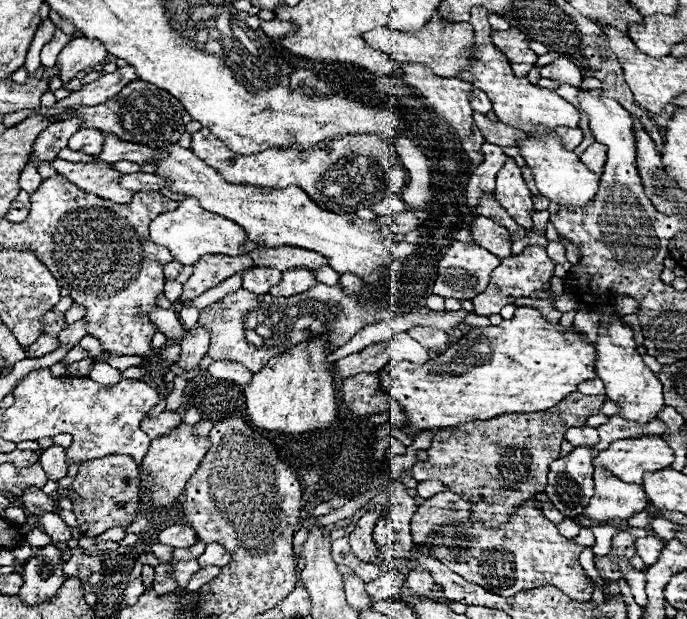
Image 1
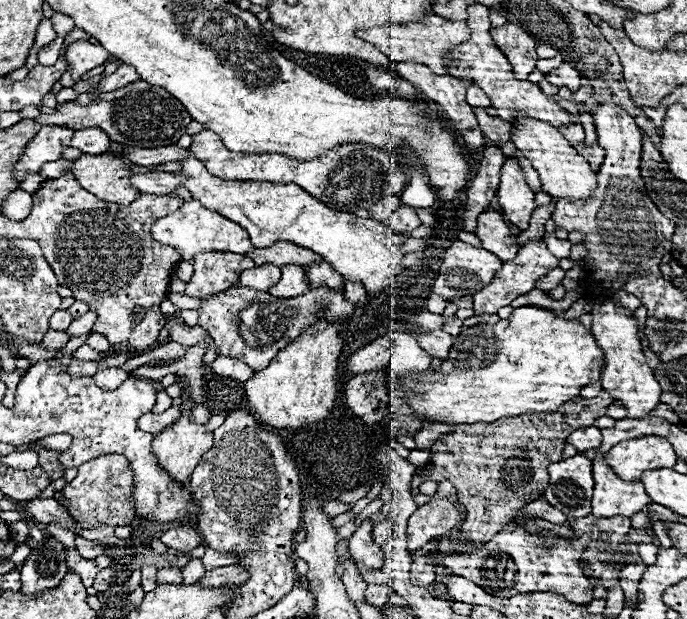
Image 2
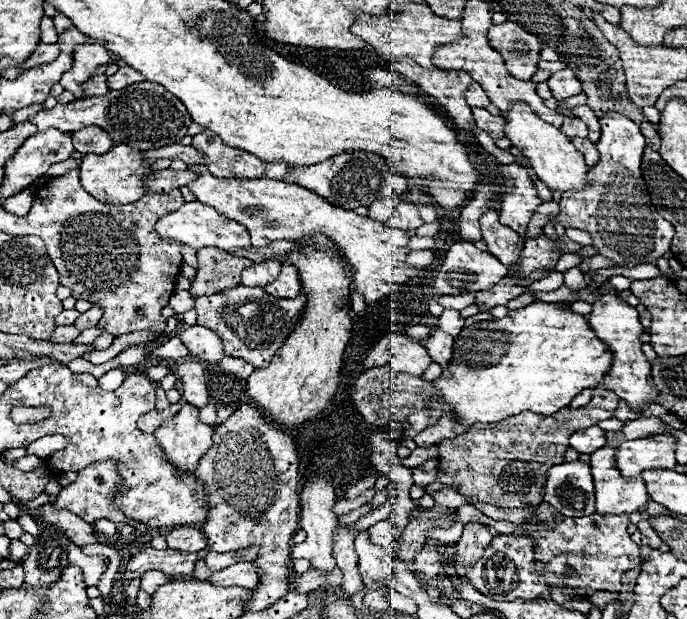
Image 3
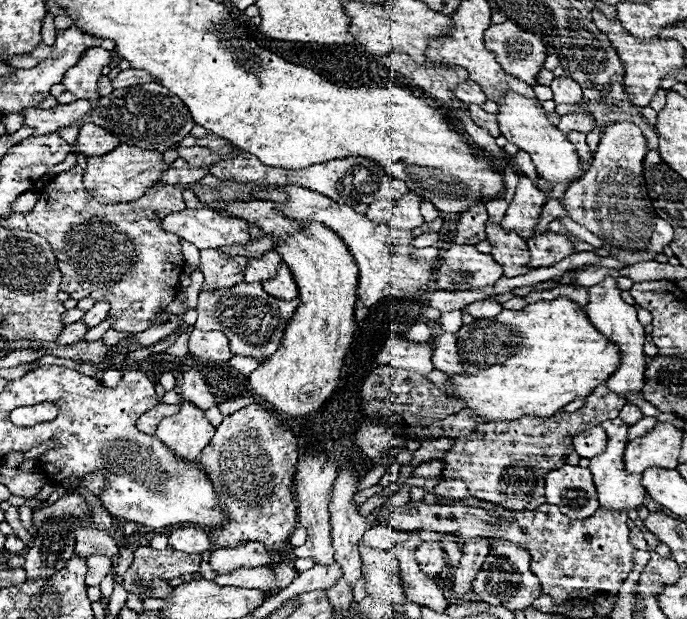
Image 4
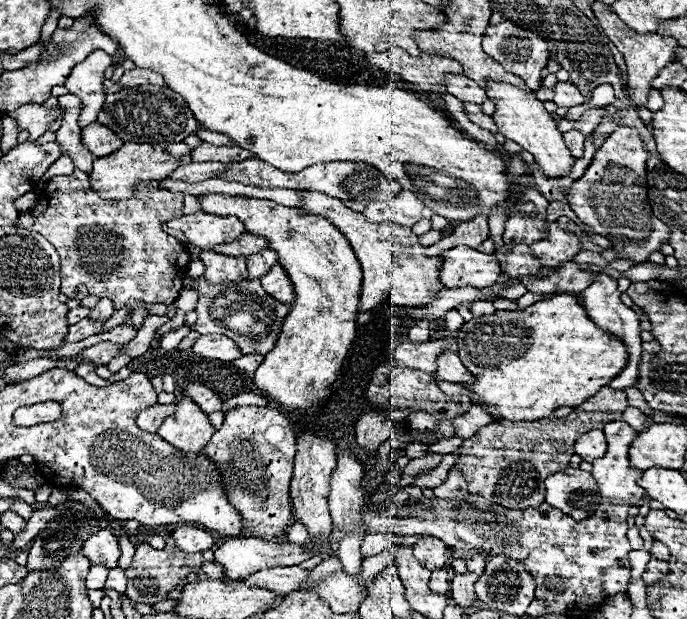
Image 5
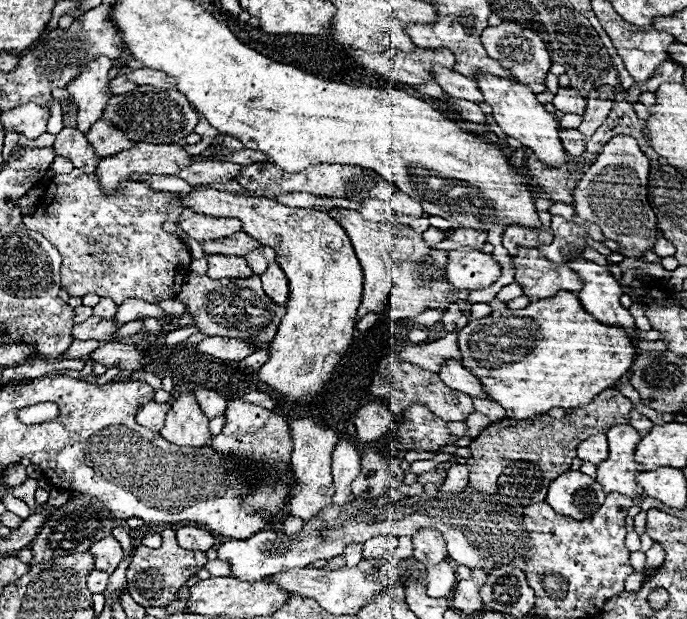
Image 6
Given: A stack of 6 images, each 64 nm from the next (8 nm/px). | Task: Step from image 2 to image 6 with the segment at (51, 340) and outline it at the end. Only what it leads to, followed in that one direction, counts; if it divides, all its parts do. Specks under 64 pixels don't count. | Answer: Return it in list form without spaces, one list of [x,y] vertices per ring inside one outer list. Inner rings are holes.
[[[92,316],[90,320],[76,324],[72,328],[72,336],[74,340],[98,340],[100,346],[104,346],[106,342],[112,340],[112,334],[118,330],[120,326],[114,322],[114,318],[108,320],[98,320],[96,316]]]

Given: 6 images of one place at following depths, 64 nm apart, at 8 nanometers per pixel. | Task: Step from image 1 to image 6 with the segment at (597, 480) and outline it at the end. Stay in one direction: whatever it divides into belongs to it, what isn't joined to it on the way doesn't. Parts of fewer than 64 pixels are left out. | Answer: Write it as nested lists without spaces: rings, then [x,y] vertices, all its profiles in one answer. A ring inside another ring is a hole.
[[[630,424],[614,426],[606,436],[610,444],[610,456],[598,464],[596,480],[602,484],[606,494],[618,492],[630,498],[642,496],[644,492],[634,480],[634,474],[638,468],[642,468],[634,458],[636,444],[642,440],[642,436]]]

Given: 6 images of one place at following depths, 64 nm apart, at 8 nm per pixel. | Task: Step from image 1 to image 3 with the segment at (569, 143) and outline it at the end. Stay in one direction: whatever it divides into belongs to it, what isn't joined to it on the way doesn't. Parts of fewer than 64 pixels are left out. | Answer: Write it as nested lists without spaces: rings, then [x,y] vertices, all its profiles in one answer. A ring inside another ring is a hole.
[[[566,116],[560,130],[562,130],[568,138],[572,138],[572,136],[582,136],[582,138],[586,138],[586,136],[588,136],[588,126],[586,126],[580,118],[574,118],[574,116]]]

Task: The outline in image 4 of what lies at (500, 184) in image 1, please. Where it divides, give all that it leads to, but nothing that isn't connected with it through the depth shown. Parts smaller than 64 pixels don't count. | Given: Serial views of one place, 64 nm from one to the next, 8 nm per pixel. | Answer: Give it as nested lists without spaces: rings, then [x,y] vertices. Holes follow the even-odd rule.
[[[520,174],[516,194],[506,210],[502,228],[506,232],[516,232],[524,240],[530,240],[534,236],[534,228],[540,220],[544,204],[546,204],[544,192],[538,190],[524,174]]]

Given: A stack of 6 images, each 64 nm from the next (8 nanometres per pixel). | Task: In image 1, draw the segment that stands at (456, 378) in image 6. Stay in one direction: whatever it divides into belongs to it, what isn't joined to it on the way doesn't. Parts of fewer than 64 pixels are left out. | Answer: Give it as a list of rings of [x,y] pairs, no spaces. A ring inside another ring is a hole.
[[[414,326],[408,330],[424,348],[428,350],[436,350],[438,354],[442,354],[448,344],[450,344],[450,336],[444,330],[432,330],[426,326]]]

